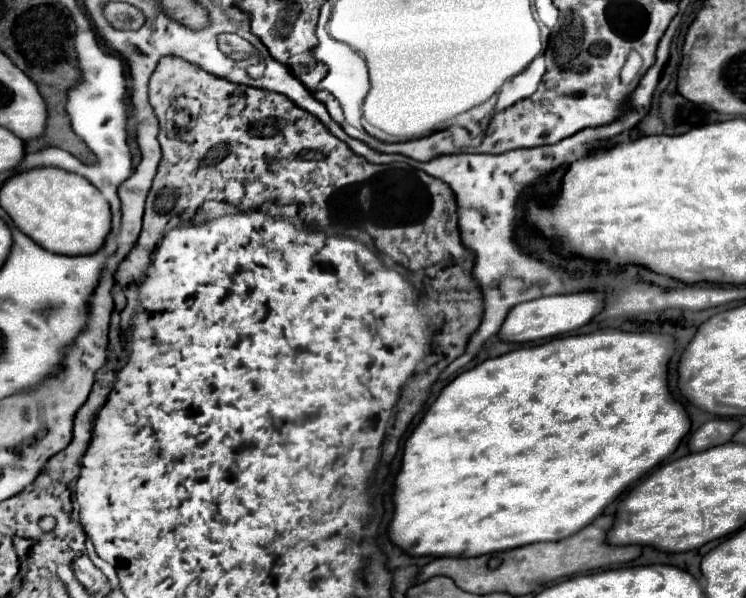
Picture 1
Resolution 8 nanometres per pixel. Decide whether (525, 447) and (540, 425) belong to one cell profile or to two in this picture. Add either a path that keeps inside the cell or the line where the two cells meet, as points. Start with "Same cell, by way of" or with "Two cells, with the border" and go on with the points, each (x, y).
Same cell, by way of (536, 435)

